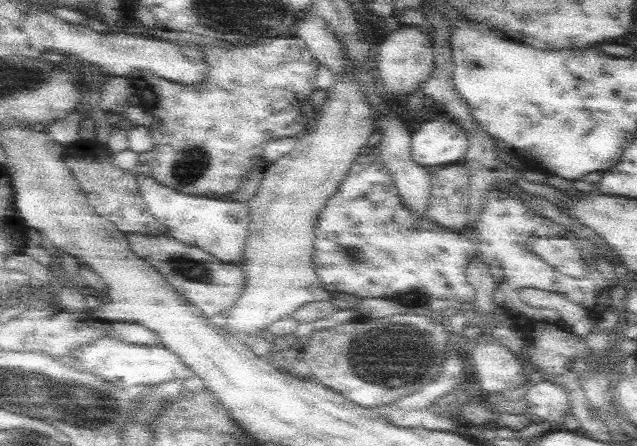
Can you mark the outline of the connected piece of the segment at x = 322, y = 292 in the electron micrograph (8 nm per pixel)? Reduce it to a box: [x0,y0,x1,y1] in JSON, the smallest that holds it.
[227,75,378,342]

